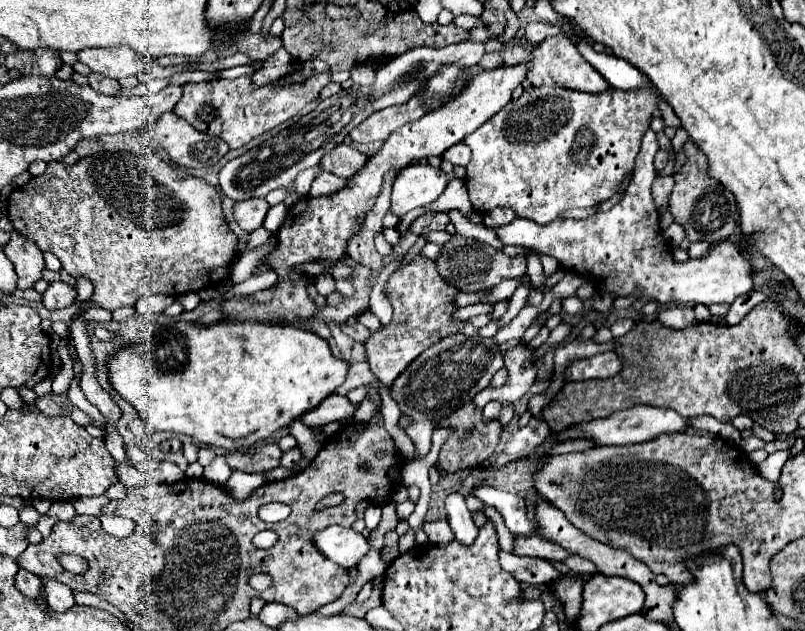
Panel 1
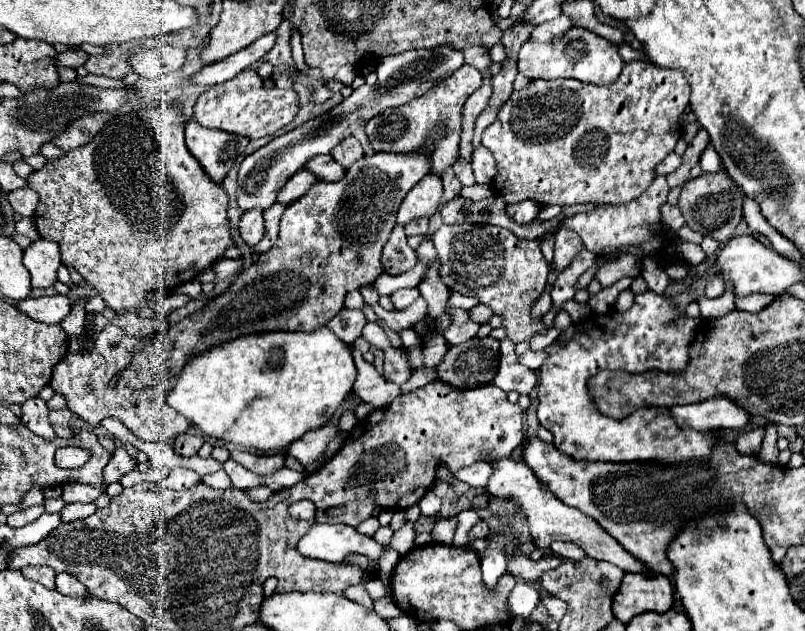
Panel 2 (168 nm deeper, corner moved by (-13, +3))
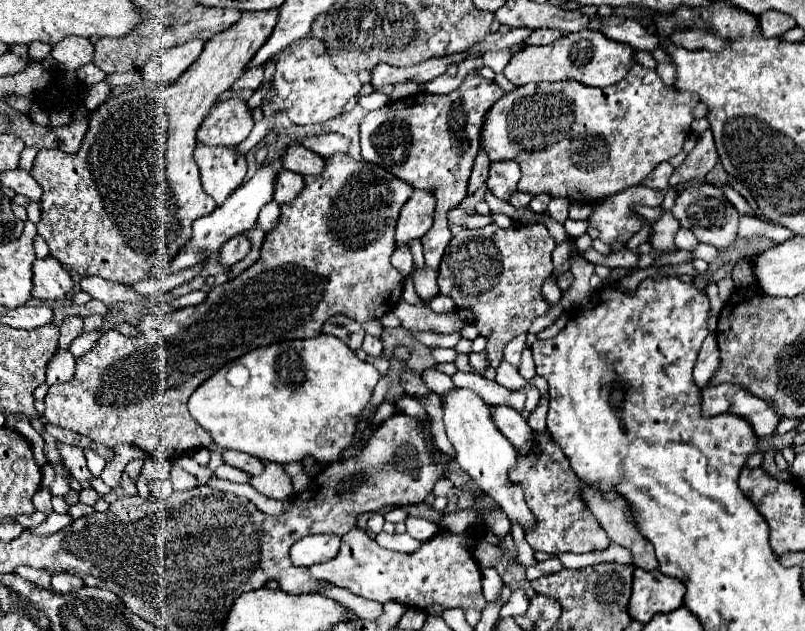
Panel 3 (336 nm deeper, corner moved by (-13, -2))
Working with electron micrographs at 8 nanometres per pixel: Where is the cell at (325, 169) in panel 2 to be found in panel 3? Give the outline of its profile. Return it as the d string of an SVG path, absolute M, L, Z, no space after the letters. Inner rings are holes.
M297 145L293 147L293 151L289 151L289 155L285 155L285 169L295 171L299 175L317 177L325 169L325 159L321 159L317 153L309 151L307 147Z

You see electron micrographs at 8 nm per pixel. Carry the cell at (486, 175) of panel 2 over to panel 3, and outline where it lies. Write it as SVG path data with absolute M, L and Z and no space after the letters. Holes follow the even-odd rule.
M497 161L491 163L489 167L489 177L487 177L487 187L491 189L491 193L499 199L509 201L511 193L517 191L517 181L519 181L519 167L513 161Z

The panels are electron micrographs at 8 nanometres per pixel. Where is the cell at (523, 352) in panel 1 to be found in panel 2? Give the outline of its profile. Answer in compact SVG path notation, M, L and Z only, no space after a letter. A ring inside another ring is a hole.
M509 338L501 340L501 362L493 384L505 392L517 390L519 394L531 394L537 386L537 374L517 362L515 344Z

